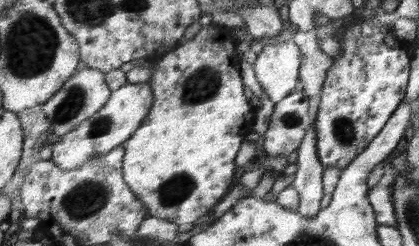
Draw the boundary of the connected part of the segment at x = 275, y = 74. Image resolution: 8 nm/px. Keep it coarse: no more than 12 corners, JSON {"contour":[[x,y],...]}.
{"contour":[[293,39],[263,46],[252,66],[271,102],[297,88]]}

